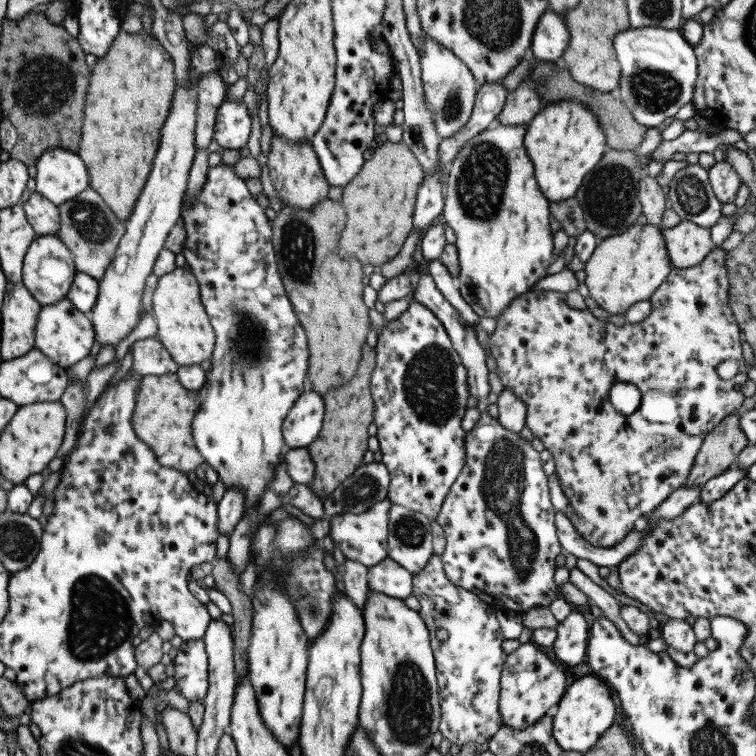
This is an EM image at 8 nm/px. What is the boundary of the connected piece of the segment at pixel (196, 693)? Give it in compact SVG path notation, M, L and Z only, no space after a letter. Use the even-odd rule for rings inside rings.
M205 641L183 642L172 660L175 668L176 689L190 701L202 701L209 685L208 657Z

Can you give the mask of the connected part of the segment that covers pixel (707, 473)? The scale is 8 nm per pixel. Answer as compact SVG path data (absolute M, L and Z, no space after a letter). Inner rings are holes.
M740 414L722 420L703 440L684 485L700 487L712 477L734 466L738 455L750 444L740 429Z

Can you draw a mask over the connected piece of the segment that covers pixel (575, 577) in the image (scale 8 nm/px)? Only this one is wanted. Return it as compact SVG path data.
M578 567L570 569L569 582L578 587L590 602L596 604L598 608L602 609L603 616L614 623L616 628L619 628L620 634L624 637L626 642L632 646L640 646L643 644L643 637L637 635L630 630L626 621L622 618L621 607L622 605L613 595L610 595L602 587L596 585L586 574L582 573Z

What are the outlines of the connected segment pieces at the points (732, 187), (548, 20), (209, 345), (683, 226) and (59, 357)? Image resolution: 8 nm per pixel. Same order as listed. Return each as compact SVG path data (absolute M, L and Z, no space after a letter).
M724 160L713 164L712 168L707 171L709 172L709 182L717 199L722 205L732 204L742 185L739 174L733 166Z
M548 6L537 22L529 54L533 54L537 59L559 63L569 40L570 33L564 15L554 12Z
M176 267L159 277L152 298L152 312L157 323L159 342L179 366L199 365L210 360L215 346L215 332L202 305L198 281L191 271Z
M681 220L676 226L663 229L661 233L671 263L679 269L700 264L716 248L711 230L689 220Z
M70 299L42 307L35 328L35 349L48 356L53 363L67 369L90 355L94 346L95 330L88 314L78 311Z

